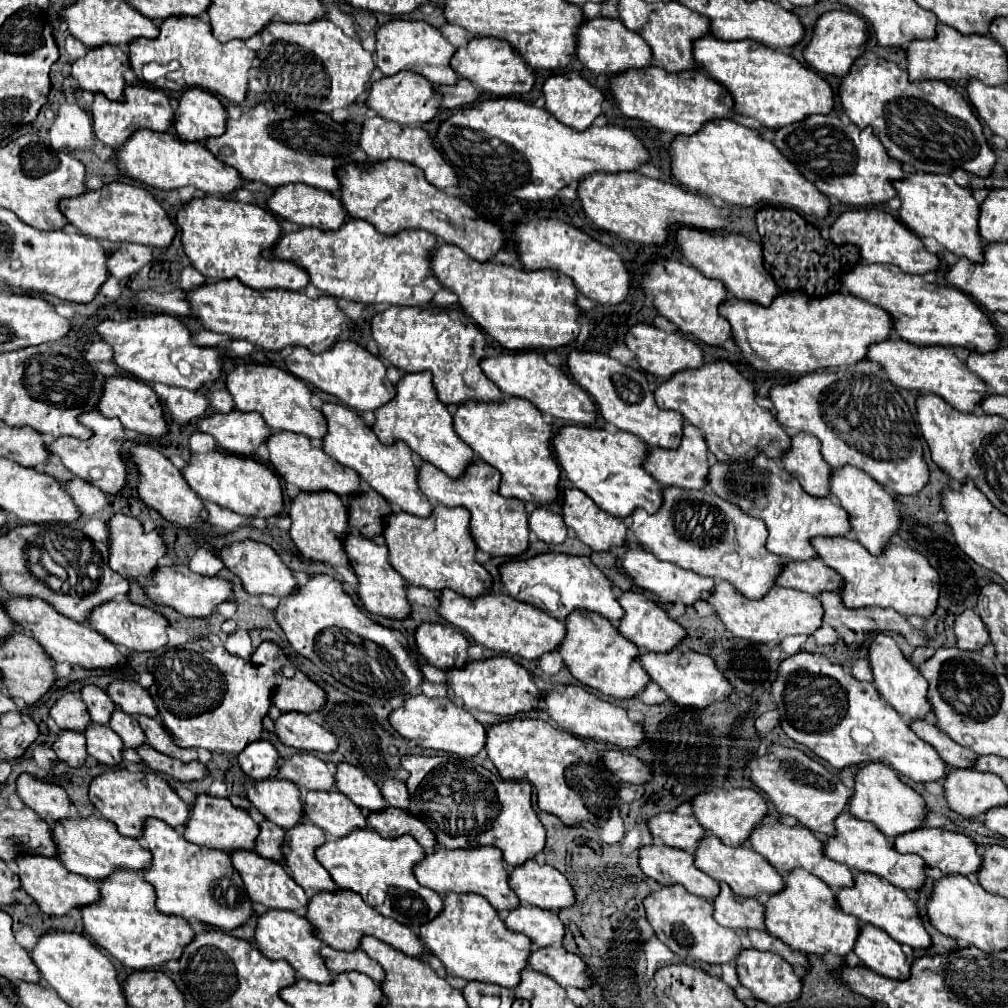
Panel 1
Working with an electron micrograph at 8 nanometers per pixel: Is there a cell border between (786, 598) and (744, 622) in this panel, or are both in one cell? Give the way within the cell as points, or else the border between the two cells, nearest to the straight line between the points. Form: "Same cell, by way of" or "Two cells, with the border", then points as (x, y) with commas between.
Same cell, by way of (742, 618)

